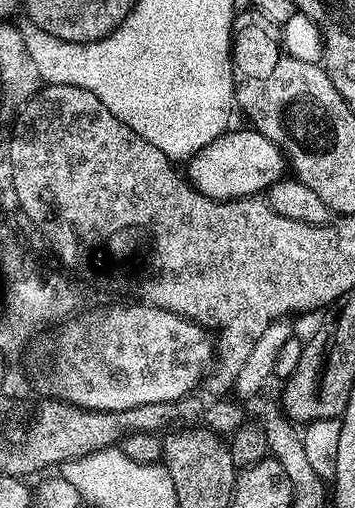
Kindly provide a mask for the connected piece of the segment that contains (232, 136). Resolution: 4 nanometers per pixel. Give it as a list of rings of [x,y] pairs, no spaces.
[[[252,129],[233,130],[226,130],[224,135],[199,149],[187,163],[188,182],[212,199],[248,199],[268,192],[269,186],[287,171],[285,156],[270,139]]]

